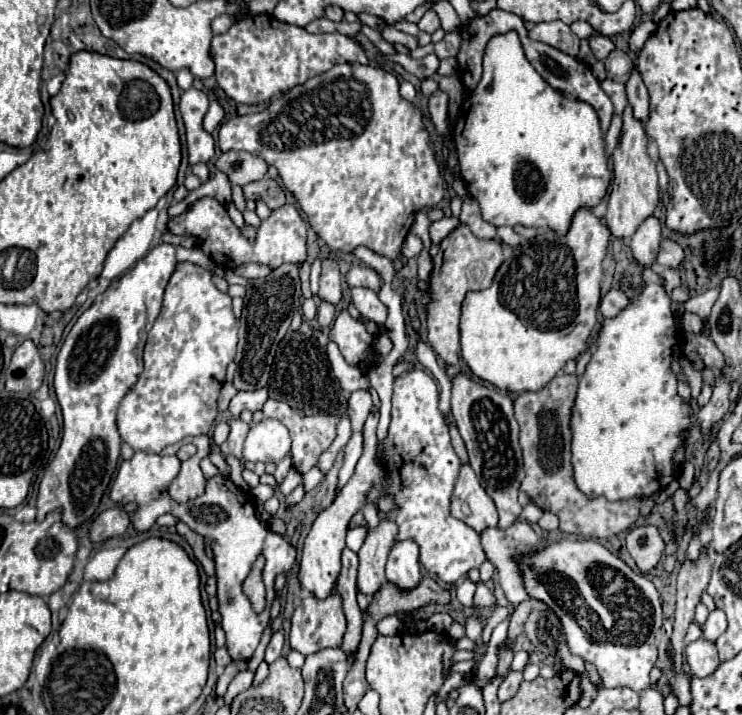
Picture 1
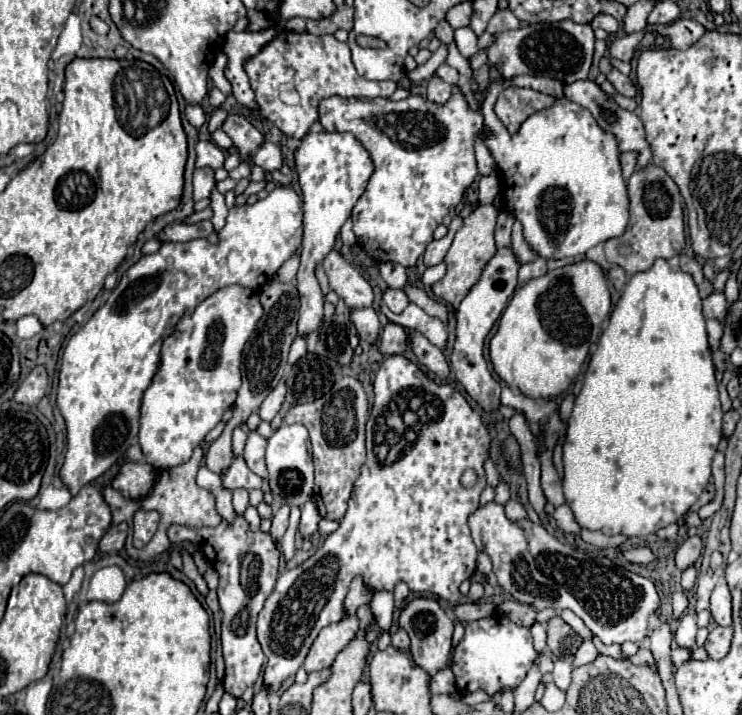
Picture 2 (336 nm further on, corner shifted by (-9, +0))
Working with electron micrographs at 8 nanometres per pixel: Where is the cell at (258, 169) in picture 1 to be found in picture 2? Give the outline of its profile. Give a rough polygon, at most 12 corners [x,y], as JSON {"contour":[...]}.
{"contour":[[264,141],[254,163],[264,171],[282,167],[278,145]]}

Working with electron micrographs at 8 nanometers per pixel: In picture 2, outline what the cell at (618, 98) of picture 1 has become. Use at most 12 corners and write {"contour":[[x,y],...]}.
{"contour":[[618,69],[606,73],[616,93],[636,97],[636,87],[628,75]]}

